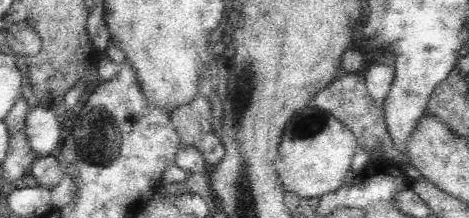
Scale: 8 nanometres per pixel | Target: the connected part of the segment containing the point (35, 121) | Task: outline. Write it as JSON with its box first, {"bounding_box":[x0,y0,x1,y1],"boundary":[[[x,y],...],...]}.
{"bounding_box":[24,102,63,156],"boundary":[[[32,102],[26,113],[24,131],[30,148],[40,156],[55,154],[63,138],[63,125],[58,121],[54,108]]]}

